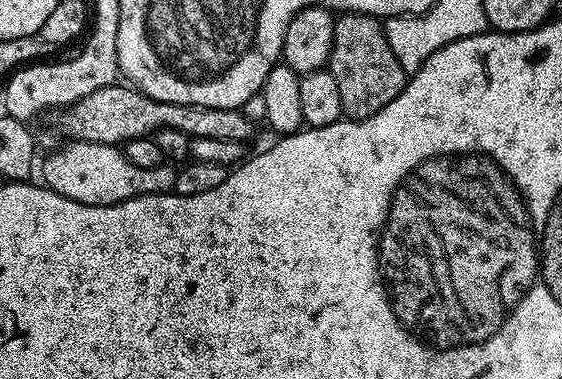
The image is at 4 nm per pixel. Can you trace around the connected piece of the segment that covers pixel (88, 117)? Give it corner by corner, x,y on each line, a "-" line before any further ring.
115,84
96,88
84,100
75,102
61,111
58,122
67,134
67,139
76,142
95,142
121,147
132,138
153,136
160,130
184,132
190,139
208,136
215,140
236,140
249,143
254,134
254,126
250,118
241,109
208,108
207,106
189,106
188,104
172,104
158,102
149,98
141,90
131,89
129,85

